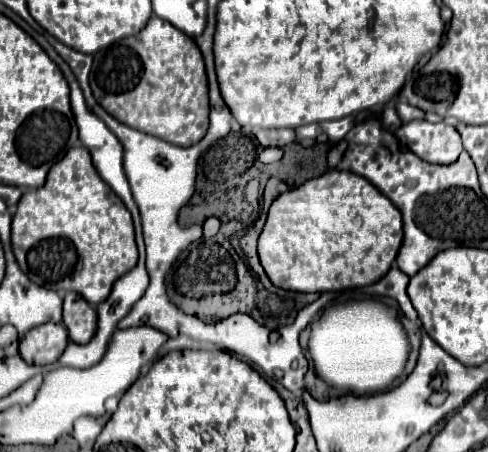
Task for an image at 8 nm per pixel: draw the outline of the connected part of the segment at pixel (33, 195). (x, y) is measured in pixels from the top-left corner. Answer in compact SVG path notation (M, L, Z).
M83 146L71 148L71 152L67 152L67 156L59 160L59 164L55 164L41 188L29 190L21 196L19 208L13 216L11 242L19 266L31 280L35 280L35 284L43 284L51 290L75 290L91 306L107 300L115 280L127 274L127 270L133 270L137 264L131 214L119 200L119 196L115 196L111 188L101 180L91 162L89 150Z

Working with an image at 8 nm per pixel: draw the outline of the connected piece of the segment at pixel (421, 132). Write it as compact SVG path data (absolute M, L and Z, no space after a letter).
M415 120L403 124L397 130L397 138L407 144L411 152L431 164L455 162L463 152L459 132L445 122L431 124L427 120Z

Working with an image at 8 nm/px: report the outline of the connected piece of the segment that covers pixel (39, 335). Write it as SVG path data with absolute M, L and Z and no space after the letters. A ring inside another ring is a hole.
M47 322L39 328L33 328L19 340L19 356L27 364L35 366L47 366L61 358L63 350L69 344L67 328L59 322Z

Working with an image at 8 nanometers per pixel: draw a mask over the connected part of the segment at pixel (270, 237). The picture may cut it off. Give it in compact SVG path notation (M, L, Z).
M325 172L273 200L259 236L259 260L279 288L339 292L379 282L389 272L401 242L401 212L383 192L363 176Z

